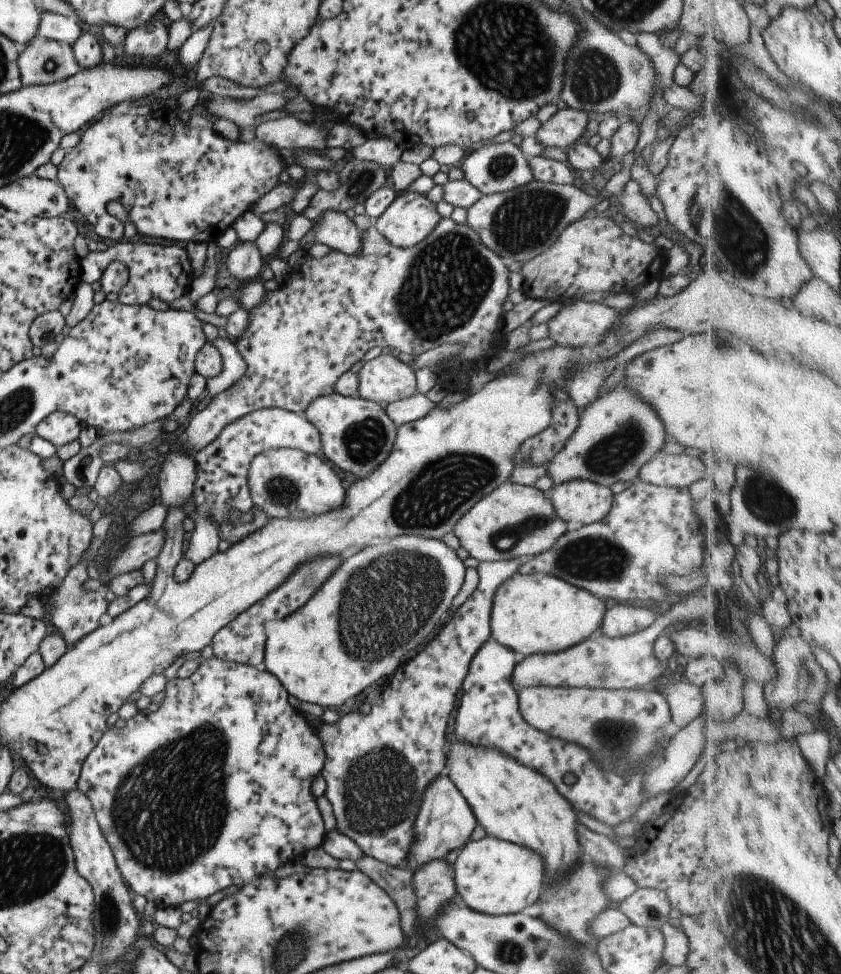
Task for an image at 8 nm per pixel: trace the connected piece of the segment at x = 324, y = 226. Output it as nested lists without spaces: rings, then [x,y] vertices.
[[[324,211],[316,220],[314,227],[302,239],[298,246],[305,252],[314,243],[329,246],[331,250],[355,255],[362,248],[360,228],[346,213]]]

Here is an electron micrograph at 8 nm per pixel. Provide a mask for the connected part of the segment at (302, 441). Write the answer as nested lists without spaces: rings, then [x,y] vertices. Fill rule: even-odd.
[[[278,407],[258,409],[241,416],[233,423],[228,423],[207,447],[201,448],[194,456],[197,479],[193,488],[193,502],[197,507],[197,514],[218,528],[222,524],[231,525],[232,518],[237,512],[240,512],[239,518],[247,519],[250,510],[255,506],[248,488],[248,473],[252,459],[260,453],[267,453],[269,450],[279,448],[298,449],[308,454],[318,454],[321,448],[320,433],[302,413],[295,413]],[[216,516],[220,516],[224,521],[219,523]]]

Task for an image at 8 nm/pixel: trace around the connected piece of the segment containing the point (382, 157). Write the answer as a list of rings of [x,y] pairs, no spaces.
[[[368,137],[364,144],[352,149],[356,160],[375,162],[387,169],[400,164],[404,148],[392,139]]]

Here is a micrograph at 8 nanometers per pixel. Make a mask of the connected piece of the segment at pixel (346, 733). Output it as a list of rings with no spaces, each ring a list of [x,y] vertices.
[[[512,559],[509,561],[481,561],[477,567],[477,572],[479,574],[479,585],[471,596],[458,608],[457,612],[454,614],[452,620],[442,627],[435,637],[431,640],[428,645],[417,653],[414,658],[407,660],[402,663],[396,670],[387,677],[387,682],[384,684],[385,689],[381,692],[381,695],[371,704],[370,712],[364,714],[359,710],[353,711],[341,711],[340,718],[337,722],[332,724],[324,723],[322,728],[317,731],[319,739],[322,741],[325,750],[325,763],[323,769],[321,770],[321,775],[326,781],[326,790],[323,794],[328,798],[328,802],[332,804],[334,811],[334,816],[336,817],[337,830],[342,834],[351,838],[356,845],[360,847],[362,853],[366,856],[374,857],[379,861],[384,861],[392,867],[406,868],[407,866],[407,855],[409,854],[409,849],[413,844],[413,839],[415,838],[415,819],[418,816],[418,809],[421,805],[424,793],[426,789],[436,780],[441,774],[444,774],[445,768],[447,766],[446,755],[444,752],[444,736],[446,736],[446,724],[450,720],[450,714],[454,710],[454,704],[456,704],[456,694],[460,692],[462,688],[464,679],[469,671],[469,666],[471,660],[474,658],[478,649],[483,647],[483,644],[490,638],[491,635],[491,610],[493,605],[493,598],[497,588],[501,586],[502,583],[506,582],[511,576],[520,572],[524,559]]]

